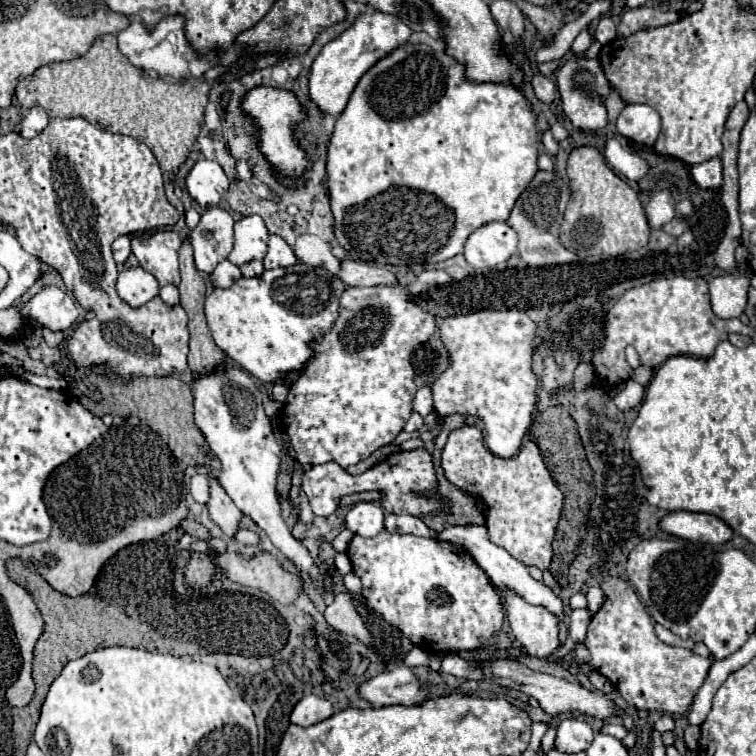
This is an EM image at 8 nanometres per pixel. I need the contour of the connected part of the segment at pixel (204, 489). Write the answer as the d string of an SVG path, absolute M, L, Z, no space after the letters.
M195 474L195 476L191 478L191 494L193 494L193 498L195 498L197 502L209 504L211 494L209 494L209 482L207 482L205 476Z

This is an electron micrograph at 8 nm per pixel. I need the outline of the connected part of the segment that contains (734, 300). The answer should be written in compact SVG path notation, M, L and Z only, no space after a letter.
M723 274L709 282L711 306L719 318L739 318L747 304L751 280L743 274Z

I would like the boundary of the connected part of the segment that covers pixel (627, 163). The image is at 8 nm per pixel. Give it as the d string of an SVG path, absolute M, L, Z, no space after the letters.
M617 138L607 140L605 160L609 166L627 178L629 182L639 182L649 174L649 164L635 150L624 148Z

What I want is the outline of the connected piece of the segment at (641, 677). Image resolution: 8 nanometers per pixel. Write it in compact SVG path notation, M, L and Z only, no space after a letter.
M619 576L601 580L603 604L593 614L585 644L591 650L591 666L603 674L621 698L637 710L661 710L665 714L685 714L697 688L707 678L711 660L687 648L673 648L661 642L653 630L653 618L645 612L635 590Z

